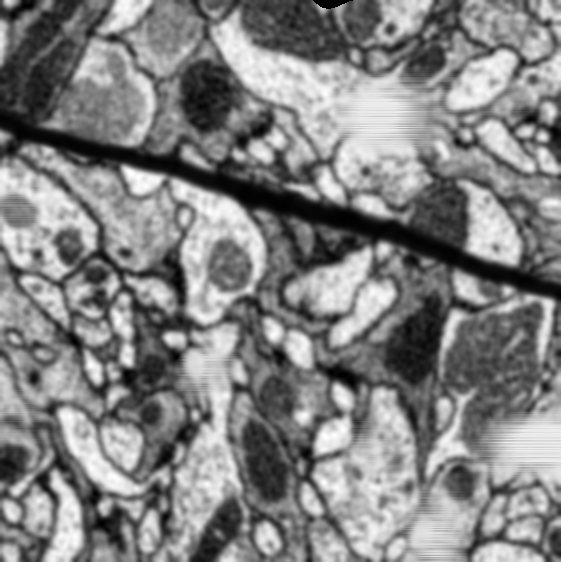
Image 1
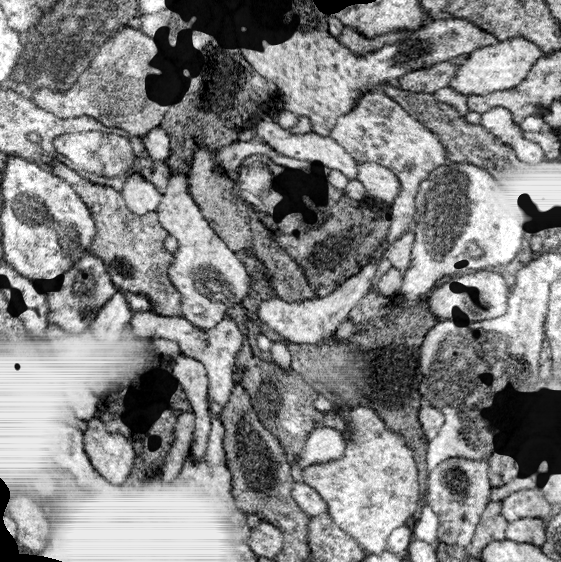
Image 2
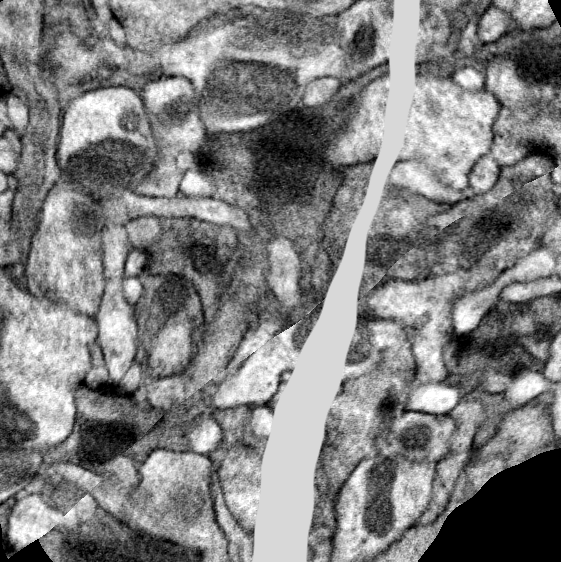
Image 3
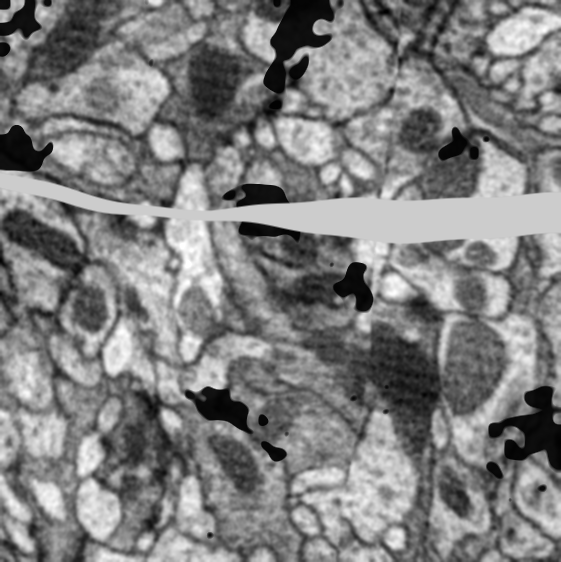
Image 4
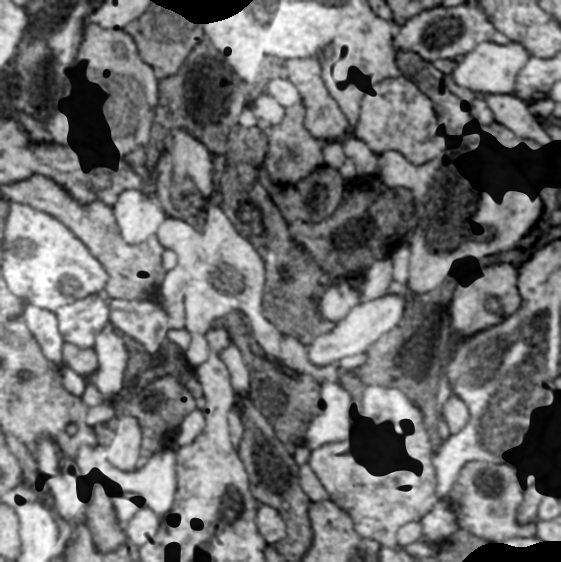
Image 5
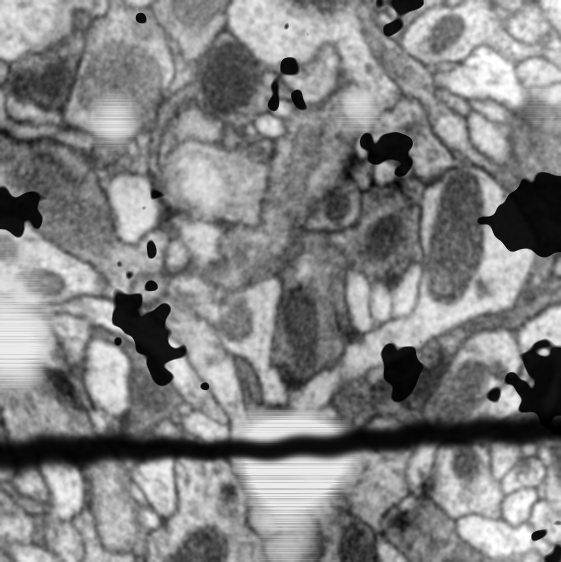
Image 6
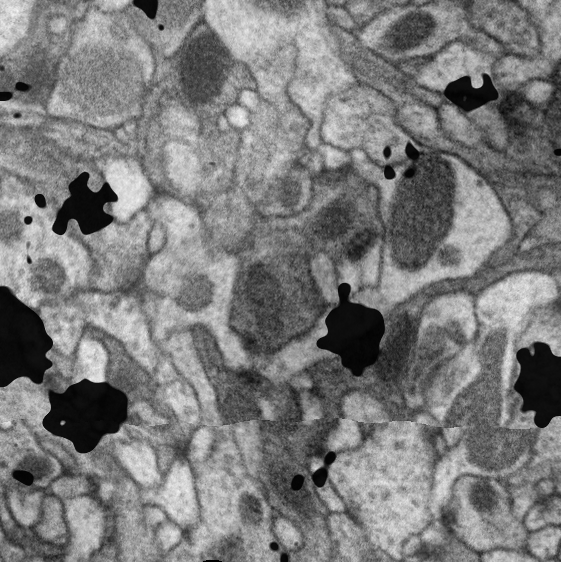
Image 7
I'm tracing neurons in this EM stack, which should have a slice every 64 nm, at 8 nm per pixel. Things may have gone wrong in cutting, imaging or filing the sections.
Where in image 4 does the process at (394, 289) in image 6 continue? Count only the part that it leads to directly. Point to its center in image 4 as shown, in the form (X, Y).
(395, 289)

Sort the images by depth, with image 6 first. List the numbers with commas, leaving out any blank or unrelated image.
6, 7, 5, 1, 2, 3, 4

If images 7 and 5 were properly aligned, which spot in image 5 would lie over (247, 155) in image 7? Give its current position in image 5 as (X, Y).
(272, 153)

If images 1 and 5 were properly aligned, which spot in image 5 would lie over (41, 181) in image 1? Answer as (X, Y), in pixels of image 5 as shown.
(48, 222)

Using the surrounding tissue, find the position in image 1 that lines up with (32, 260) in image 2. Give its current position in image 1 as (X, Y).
(34, 258)

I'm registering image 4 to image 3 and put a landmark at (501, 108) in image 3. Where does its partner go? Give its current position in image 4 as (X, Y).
(360, 542)

